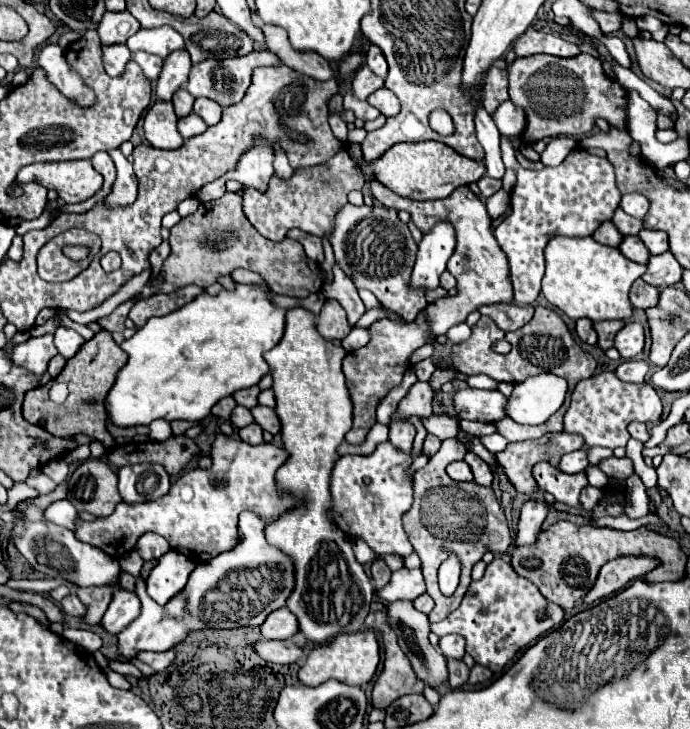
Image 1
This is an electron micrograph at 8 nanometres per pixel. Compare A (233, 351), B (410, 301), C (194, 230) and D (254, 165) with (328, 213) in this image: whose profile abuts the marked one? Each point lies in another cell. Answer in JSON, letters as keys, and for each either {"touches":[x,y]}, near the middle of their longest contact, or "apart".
{"A":"apart","B":{"touches":[335,218]},"C":{"touches":[254,226]},"D":{"touches":[259,190]}}

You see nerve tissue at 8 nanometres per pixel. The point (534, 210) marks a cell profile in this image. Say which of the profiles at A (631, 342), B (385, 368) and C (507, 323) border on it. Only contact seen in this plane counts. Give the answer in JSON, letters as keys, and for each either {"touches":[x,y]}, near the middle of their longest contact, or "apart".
{"A":"apart","B":{"touches":[507,263]},"C":{"touches":[522,304]}}

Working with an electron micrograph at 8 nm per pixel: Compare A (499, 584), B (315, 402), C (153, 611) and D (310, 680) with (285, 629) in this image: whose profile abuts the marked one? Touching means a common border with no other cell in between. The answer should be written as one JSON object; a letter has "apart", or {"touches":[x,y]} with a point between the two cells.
{"A":"apart","B":{"touches":[294,616]},"C":{"touches":[270,613]},"D":"apart"}

